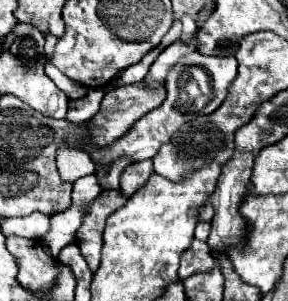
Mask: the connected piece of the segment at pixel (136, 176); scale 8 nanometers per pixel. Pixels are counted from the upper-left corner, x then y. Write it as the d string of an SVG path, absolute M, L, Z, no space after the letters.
M141 161L141 163L133 163L129 165L123 173L121 173L121 193L125 197L131 197L153 173L153 163L151 161Z

